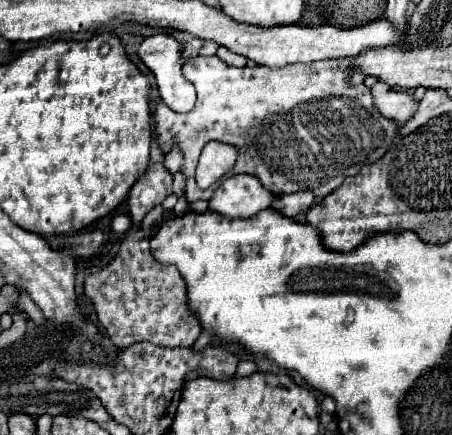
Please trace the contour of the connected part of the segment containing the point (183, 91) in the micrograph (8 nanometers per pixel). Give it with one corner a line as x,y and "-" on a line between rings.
153,34
141,42
139,56
155,74
163,102
173,112
191,112
195,90
181,72
181,44
171,34

